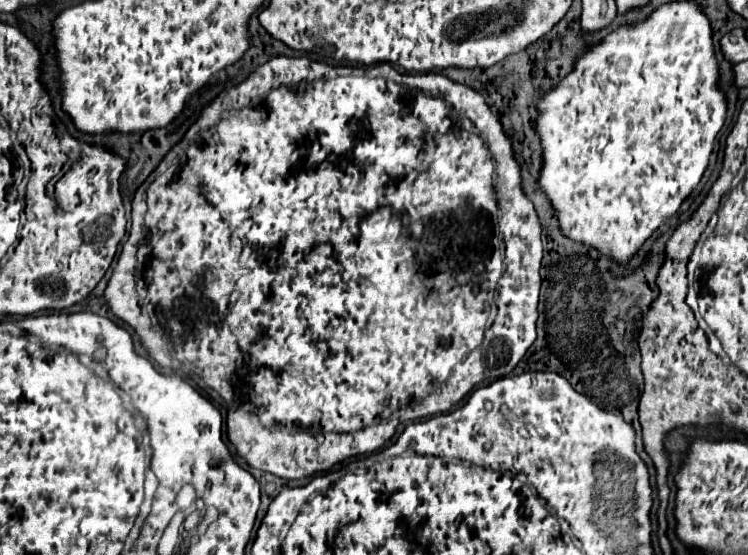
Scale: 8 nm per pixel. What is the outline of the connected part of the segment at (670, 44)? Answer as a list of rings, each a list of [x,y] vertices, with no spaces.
[[[695,1],[661,5],[655,13],[651,13],[649,19],[645,19],[633,27],[619,27],[617,31],[609,33],[603,39],[603,43],[599,43],[597,47],[591,47],[585,55],[581,55],[577,59],[575,69],[557,85],[557,89],[551,95],[547,95],[539,103],[541,117],[537,123],[537,131],[541,135],[541,145],[543,145],[543,161],[545,161],[539,183],[541,183],[541,189],[549,195],[549,199],[559,215],[561,229],[567,237],[599,249],[601,255],[611,255],[617,263],[627,263],[633,257],[633,253],[639,251],[639,247],[645,243],[645,239],[651,237],[651,233],[657,231],[667,217],[677,213],[681,203],[689,197],[689,193],[701,181],[701,175],[705,173],[705,169],[709,165],[713,141],[725,121],[727,105],[725,105],[723,91],[717,89],[717,77],[719,77],[719,67],[713,57],[711,25],[709,25],[707,17],[699,11]]]

